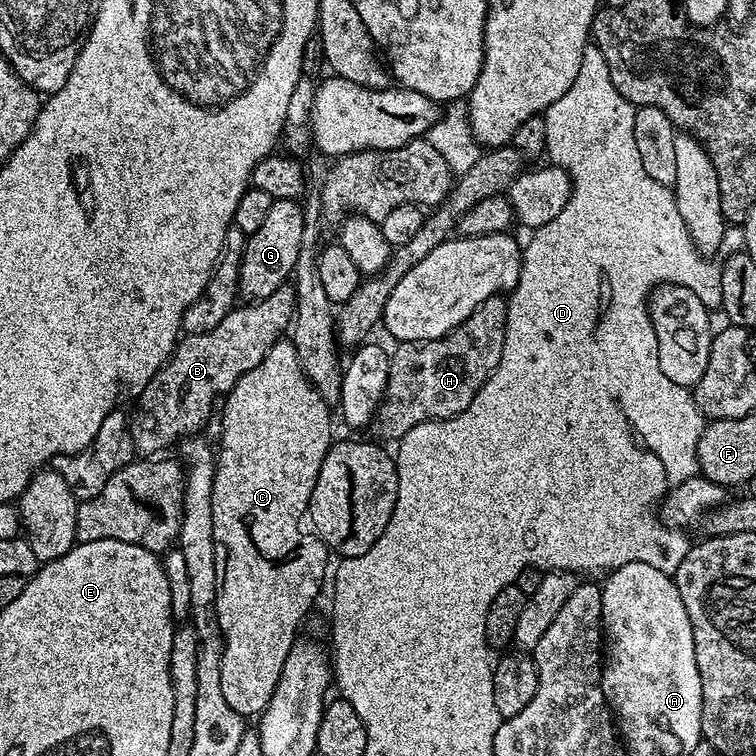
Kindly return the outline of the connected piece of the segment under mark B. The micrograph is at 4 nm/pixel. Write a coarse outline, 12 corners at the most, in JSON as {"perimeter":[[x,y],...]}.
{"perimeter":[[296,293],[185,335],[135,397],[137,453],[201,431],[294,319]]}

